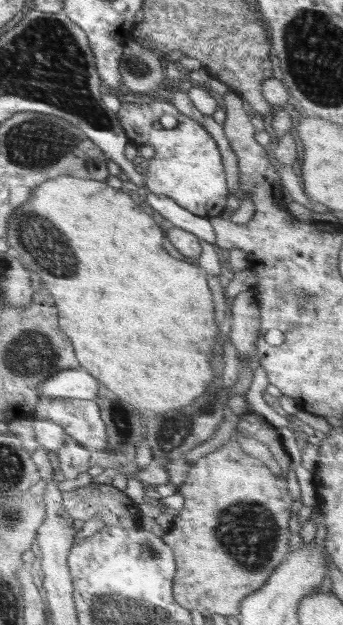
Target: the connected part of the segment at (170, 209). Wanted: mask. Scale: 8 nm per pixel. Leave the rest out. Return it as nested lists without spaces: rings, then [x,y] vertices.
[[[148,193],[147,201],[158,214],[174,226],[195,234],[200,240],[215,244],[216,235],[209,219],[192,214],[165,195]]]

